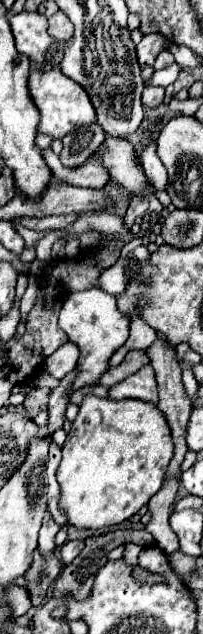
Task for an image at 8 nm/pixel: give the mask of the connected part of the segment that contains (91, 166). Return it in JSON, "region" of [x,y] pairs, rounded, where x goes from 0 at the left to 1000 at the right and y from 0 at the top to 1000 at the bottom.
{"region":[[[493,227],[493,230],[483,230],[483,237],[443,246],[443,252],[433,252],[414,262],[365,265],[365,268],[345,268],[345,265],[305,262],[296,249],[286,249],[256,237],[217,237],[217,249],[227,249],[227,256],[246,259],[256,274],[266,274],[286,284],[335,287],[335,290],[355,290],[355,293],[512,297],[512,293],[522,293],[522,287],[542,284],[542,278],[532,278],[522,265],[512,265],[512,262],[502,262],[502,256],[493,256],[493,252],[502,252],[502,249],[493,249],[493,243],[502,243],[502,240],[512,240],[512,227]]]}

